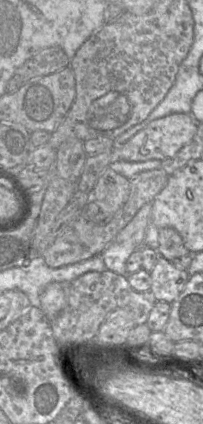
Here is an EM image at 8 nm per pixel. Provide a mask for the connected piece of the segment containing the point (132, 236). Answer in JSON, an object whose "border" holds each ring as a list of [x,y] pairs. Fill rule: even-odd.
{"border":[[[152,202],[144,204],[101,253],[106,269],[119,275],[129,275],[126,261],[135,250],[143,247],[145,233],[151,222],[151,211]]]}

